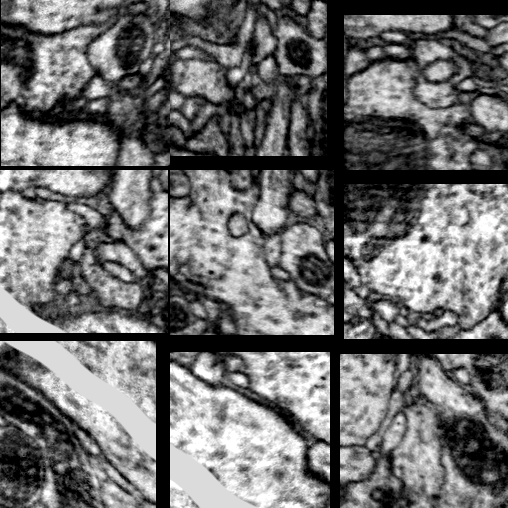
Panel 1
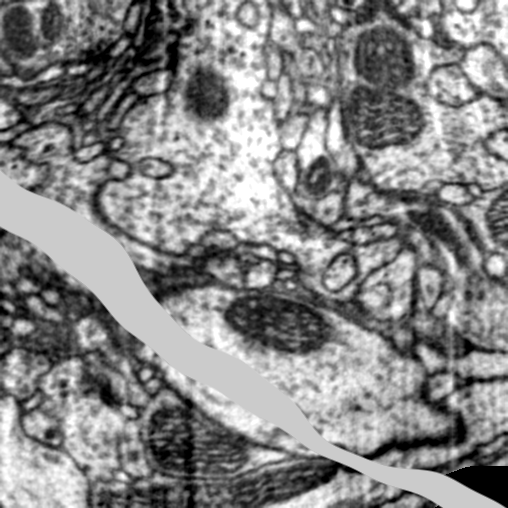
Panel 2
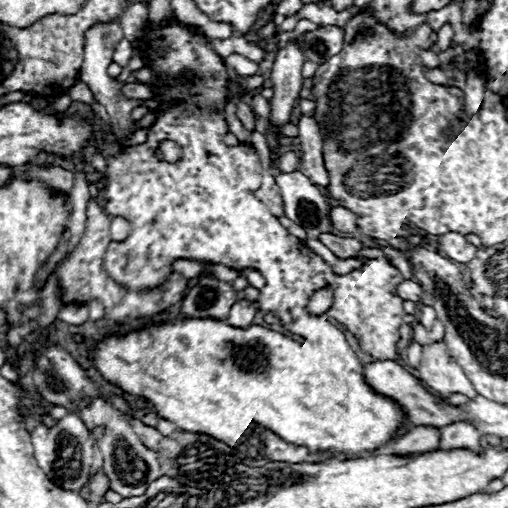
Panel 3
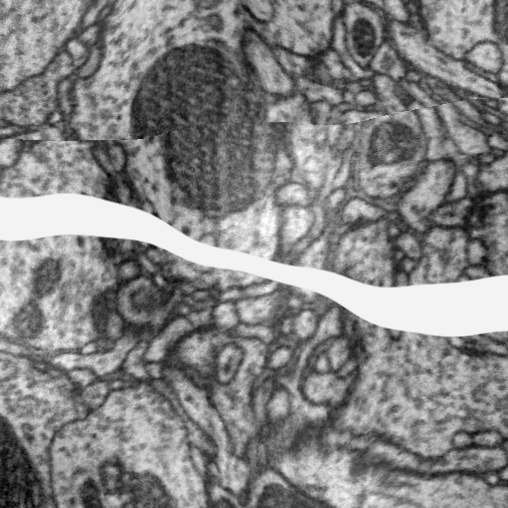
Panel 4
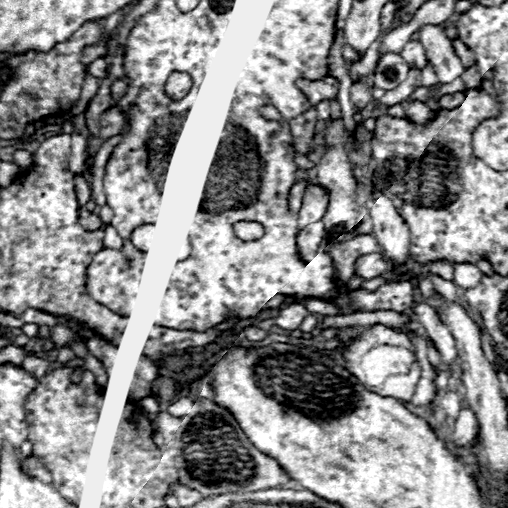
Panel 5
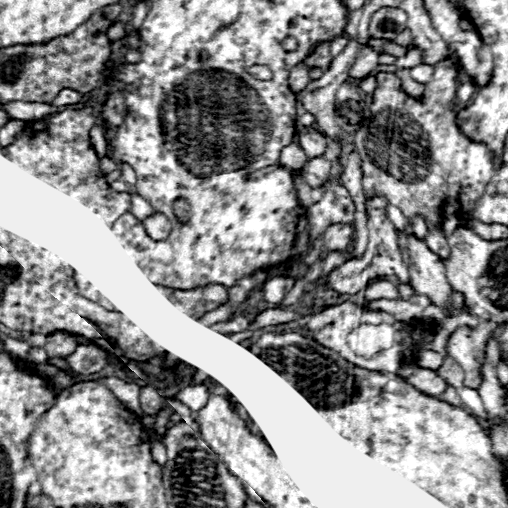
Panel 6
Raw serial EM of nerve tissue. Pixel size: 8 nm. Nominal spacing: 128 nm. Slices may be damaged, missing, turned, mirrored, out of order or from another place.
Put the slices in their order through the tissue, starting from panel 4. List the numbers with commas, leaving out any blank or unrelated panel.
4, 6, 5, 2, 3, 1

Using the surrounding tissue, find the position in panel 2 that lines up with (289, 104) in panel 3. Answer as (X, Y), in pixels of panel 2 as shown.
(316, 48)

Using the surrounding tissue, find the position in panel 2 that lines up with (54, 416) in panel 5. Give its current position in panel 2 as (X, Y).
(57, 390)

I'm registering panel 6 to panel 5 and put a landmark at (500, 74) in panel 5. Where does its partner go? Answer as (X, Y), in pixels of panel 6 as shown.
(481, 42)

